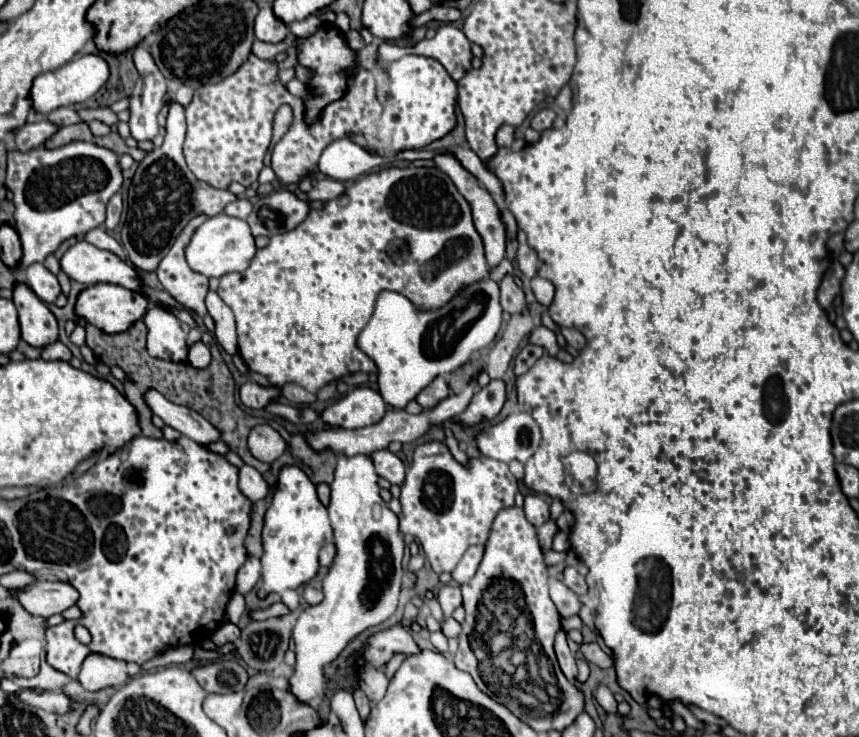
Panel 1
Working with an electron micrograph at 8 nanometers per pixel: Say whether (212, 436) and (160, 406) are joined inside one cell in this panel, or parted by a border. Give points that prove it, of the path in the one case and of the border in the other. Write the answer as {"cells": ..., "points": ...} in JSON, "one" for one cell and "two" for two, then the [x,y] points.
{"cells":"one","points":[[208,435]]}

